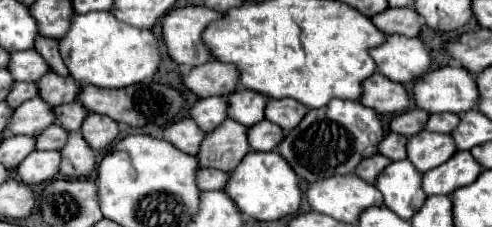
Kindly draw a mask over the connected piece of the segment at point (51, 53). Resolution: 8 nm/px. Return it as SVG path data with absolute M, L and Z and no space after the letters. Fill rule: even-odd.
M38 36L34 50L38 50L38 52L46 58L46 62L48 62L48 66L50 66L52 72L56 72L56 74L60 74L60 76L66 76L66 74L68 74L68 70L64 68L62 58L60 58L60 54L58 54L58 42L56 42L56 40L48 40L48 38L44 38L44 36Z

